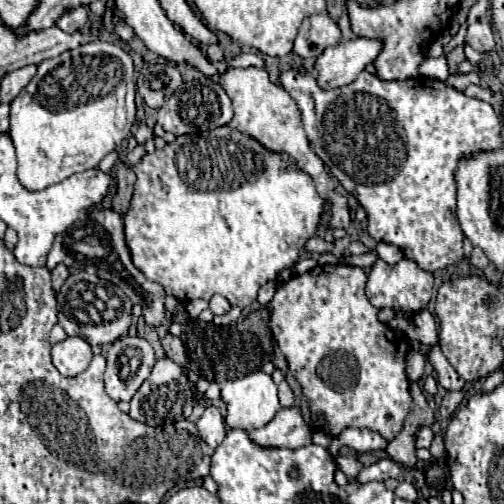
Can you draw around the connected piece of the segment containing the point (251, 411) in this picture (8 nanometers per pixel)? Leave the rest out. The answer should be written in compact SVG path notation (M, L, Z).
M252 372L248 376L244 376L244 378L222 382L222 400L224 400L226 408L228 408L226 424L232 430L246 430L246 432L266 426L276 416L276 412L282 408L280 402L278 402L276 384L264 372Z

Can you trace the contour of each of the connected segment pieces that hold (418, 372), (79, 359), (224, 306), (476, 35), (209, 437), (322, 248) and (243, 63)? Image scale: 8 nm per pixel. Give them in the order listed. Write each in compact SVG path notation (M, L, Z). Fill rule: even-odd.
M408 356L406 358L406 374L410 380L420 380L422 374L424 374L424 366L426 366L426 360L424 356Z
M74 336L66 338L64 342L58 342L52 346L52 364L62 376L78 376L88 368L92 360L90 344L84 342L84 338Z
M216 294L210 298L210 310L212 310L212 314L226 314L226 312L230 312L230 304L224 296Z
M486 20L484 22L472 22L472 24L468 24L466 42L474 50L478 50L478 52L488 52L488 50L492 50L496 46L492 30L490 30L490 24Z
M208 406L204 410L204 414L200 416L200 420L196 422L196 426L198 426L200 438L210 448L216 448L226 436L226 424L224 424L224 418L216 406Z
M310 238L306 244L304 244L306 252L308 254L324 254L324 252L330 252L332 250L332 244L328 244L326 240L322 238Z
M246 53L237 56L230 60L229 68L248 68L248 67L261 68L264 66L264 60L260 54L257 53Z

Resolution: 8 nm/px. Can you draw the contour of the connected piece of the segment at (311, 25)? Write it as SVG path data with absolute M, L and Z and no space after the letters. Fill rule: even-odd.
M312 14L308 16L296 36L294 42L294 54L300 58L318 58L326 48L340 44L342 34L336 22L330 20L330 16L324 14Z

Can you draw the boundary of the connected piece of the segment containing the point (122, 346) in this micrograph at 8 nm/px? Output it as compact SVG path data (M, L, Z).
M122 336L106 352L104 384L110 398L130 400L138 386L150 376L156 362L154 350L148 340L140 336Z

